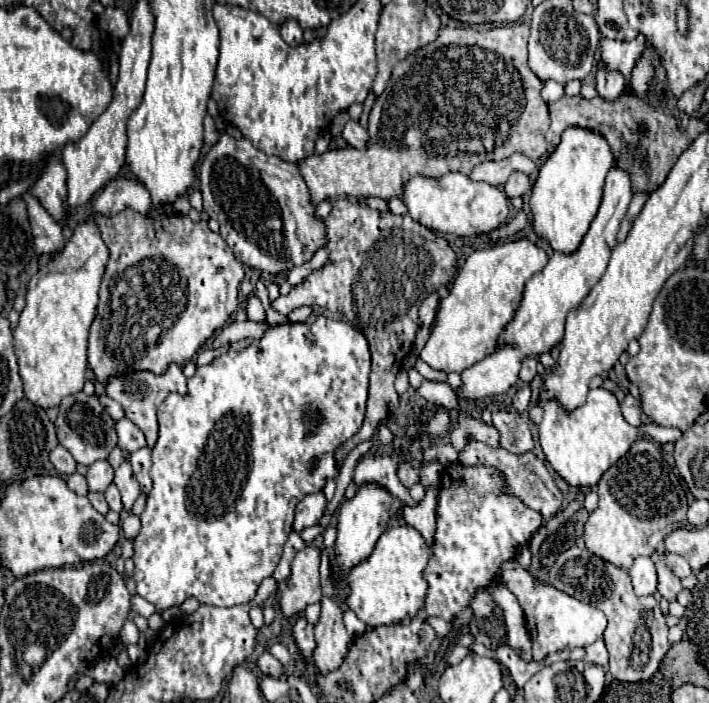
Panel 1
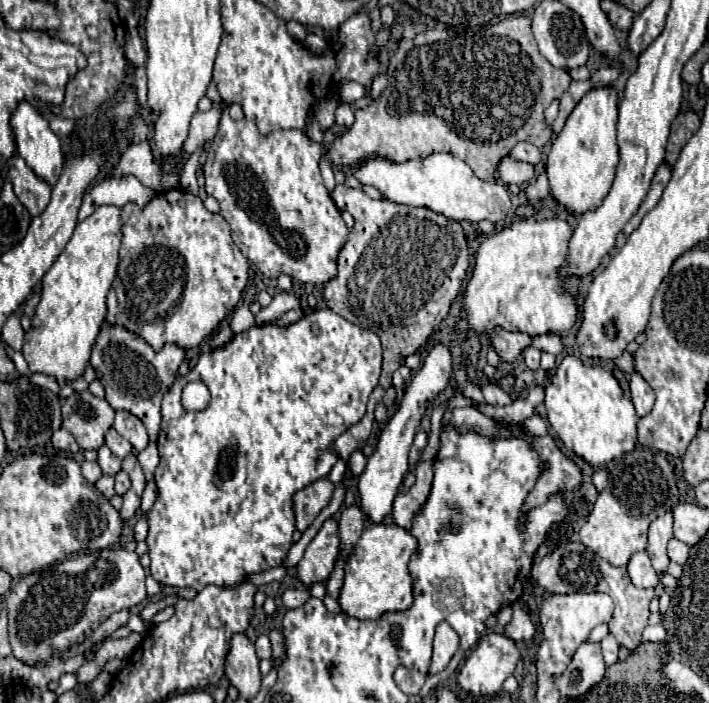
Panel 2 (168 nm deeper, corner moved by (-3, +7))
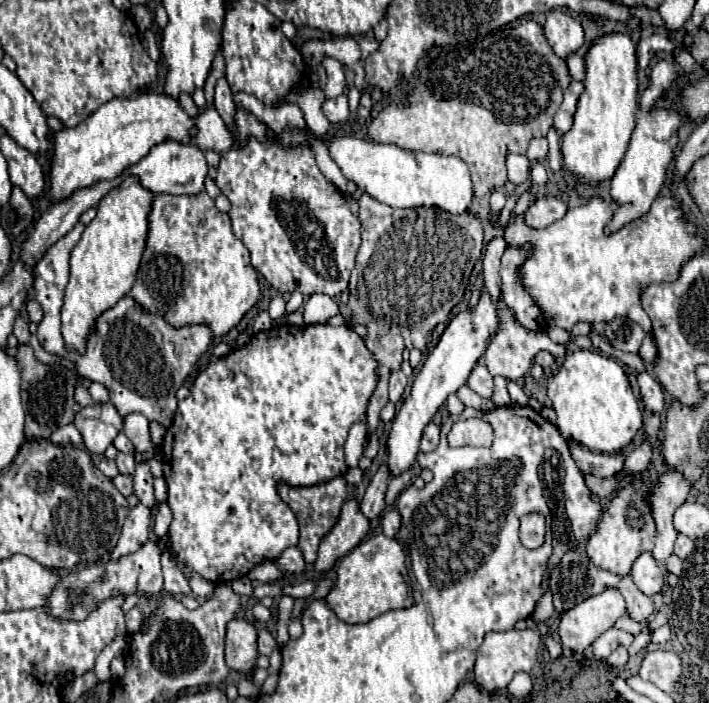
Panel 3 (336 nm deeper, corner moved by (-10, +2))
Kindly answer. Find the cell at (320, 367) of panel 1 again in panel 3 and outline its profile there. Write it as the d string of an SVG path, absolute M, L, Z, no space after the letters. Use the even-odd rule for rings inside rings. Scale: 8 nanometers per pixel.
M329 323L325 325L281 325L273 327L269 331L261 331L253 335L243 347L233 349L227 359L219 359L209 363L209 367L195 379L191 395L183 401L179 401L179 407L173 417L173 425L167 429L165 439L163 439L163 473L165 481L169 487L169 507L173 511L173 523L169 527L169 543L171 543L171 553L177 559L179 567L183 569L185 577L191 575L191 571L197 571L201 577L205 577L211 583L223 583L223 581L233 581L237 577L247 575L255 565L263 561L273 561L281 555L283 549L291 547L299 539L299 527L293 511L281 501L277 495L277 485L287 483L287 485L317 485L331 481L339 475L347 473L345 465L345 455L343 455L343 445L347 439L347 431L353 423L365 421L365 411L369 405L369 399L375 391L377 385L377 361L373 359L371 351L365 347L363 339L349 329L347 325L333 327Z

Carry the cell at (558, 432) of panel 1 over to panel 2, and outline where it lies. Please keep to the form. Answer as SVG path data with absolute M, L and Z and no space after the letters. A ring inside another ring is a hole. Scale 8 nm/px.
M566 356L546 386L548 422L560 442L590 466L602 468L636 448L638 416L632 402L622 394L618 380L600 366L584 366L578 358Z

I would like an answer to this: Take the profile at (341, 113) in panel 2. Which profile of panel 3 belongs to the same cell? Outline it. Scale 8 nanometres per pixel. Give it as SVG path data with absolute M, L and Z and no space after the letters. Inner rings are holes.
M339 95L335 99L325 99L323 113L329 119L329 123L343 123L349 121L349 107L347 107L347 95Z

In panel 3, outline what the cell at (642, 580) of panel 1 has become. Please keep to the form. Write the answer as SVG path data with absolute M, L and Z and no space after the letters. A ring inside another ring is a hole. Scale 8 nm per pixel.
M641 553L633 563L629 575L645 595L657 595L665 585L665 575L651 553Z

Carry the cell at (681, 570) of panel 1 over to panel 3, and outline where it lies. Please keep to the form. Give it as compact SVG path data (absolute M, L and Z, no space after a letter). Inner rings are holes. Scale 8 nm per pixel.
M677 535L677 541L675 541L675 553L681 557L681 559L685 559L691 551L693 551L693 541L689 539L689 537L685 537L685 535Z

